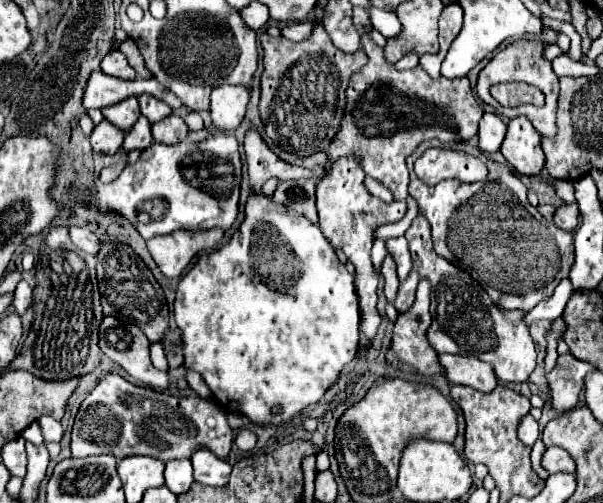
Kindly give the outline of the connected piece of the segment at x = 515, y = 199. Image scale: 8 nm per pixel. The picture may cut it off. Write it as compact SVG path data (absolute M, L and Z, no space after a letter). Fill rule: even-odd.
M427 140L417 146L417 150L407 158L407 168L411 174L409 194L417 200L419 212L429 220L433 230L435 252L447 258L451 264L467 270L505 310L531 310L541 300L549 298L555 286L567 278L573 266L573 234L569 230L559 230L553 222L541 222L541 214L527 200L527 188L519 176L505 164L497 164L487 158L479 148L469 142L439 142ZM427 148L455 148L473 156L479 156L487 168L489 176L483 182L465 184L459 180L445 180L437 186L423 184L415 172L413 162Z

